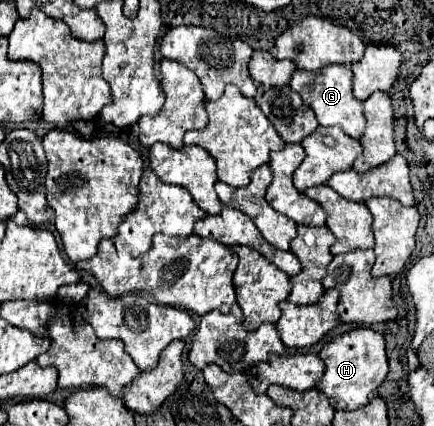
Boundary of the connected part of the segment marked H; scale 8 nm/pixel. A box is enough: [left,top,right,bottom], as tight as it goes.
[318,328,388,410]

